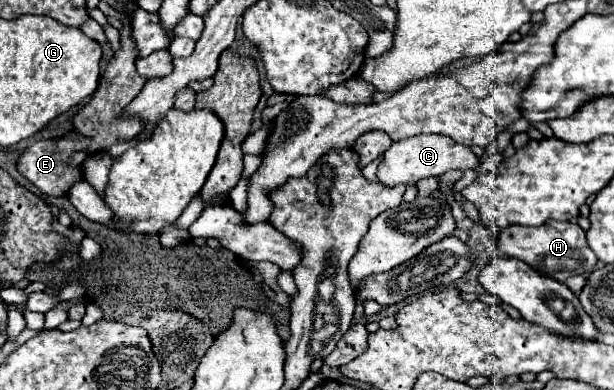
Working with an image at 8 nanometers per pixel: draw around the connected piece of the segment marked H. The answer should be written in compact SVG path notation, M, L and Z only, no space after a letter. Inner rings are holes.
M548 221L542 227L514 225L514 227L502 229L496 241L502 253L522 259L542 275L550 275L552 279L562 283L574 275L588 275L598 263L594 251L588 247L582 227L574 221Z

